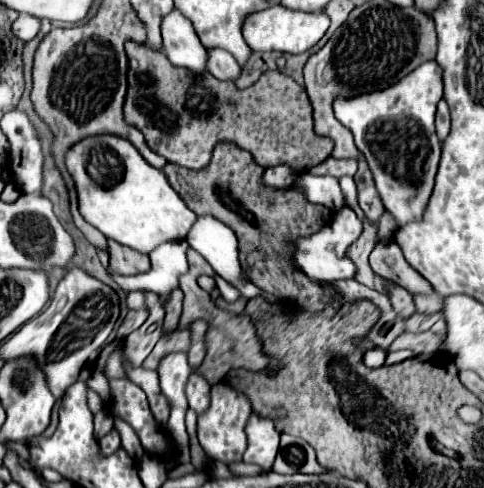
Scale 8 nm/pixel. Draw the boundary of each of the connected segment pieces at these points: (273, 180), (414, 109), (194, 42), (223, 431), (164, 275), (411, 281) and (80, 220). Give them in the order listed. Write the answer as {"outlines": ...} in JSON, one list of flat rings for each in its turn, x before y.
{"outlines":[[[275,166,275,168,265,168,263,172,263,184,271,188,289,188,295,180,295,172,291,172,287,166]],[[431,60,383,92,335,100,333,104,335,118,353,132,355,144,371,168,381,202,397,228,421,220,427,208,441,156,441,142,435,134,435,108,441,98,441,72]],[[179,10,163,18,161,32,163,32,165,56,175,66,187,68,191,72,207,70,207,50,199,42,193,24]],[[219,382,211,388,211,406,197,418,197,434,203,450,207,456,213,460,221,460,225,464,241,460,243,450,247,448,247,438,245,438,245,424,251,414,251,404,249,400,235,392,227,382]],[[187,240,161,242,151,252,151,270,135,276,115,276,115,282,125,290,149,290,159,296,167,296,179,288,179,278,189,270]],[[383,240,375,246,369,256,369,264,375,274,403,286,409,294,431,294,435,292,427,280,403,258,403,250,391,240]],[[71,204,71,214,73,214,73,222,75,222,75,226,95,244,95,248,99,248,99,250,105,250,107,252,107,238,97,230,97,228,93,228,91,224,87,224,85,222,85,218,79,214,79,206,77,204]]]}

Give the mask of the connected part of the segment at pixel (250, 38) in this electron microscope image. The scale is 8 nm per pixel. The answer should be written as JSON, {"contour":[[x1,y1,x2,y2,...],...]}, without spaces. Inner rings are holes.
{"contour":[[277,4,263,12,251,14,243,22,243,36,255,52,257,50,261,52,277,50,277,52,289,52,289,54,303,54,305,50,309,50,323,38,329,24,331,20,325,12,299,12,299,10,285,8,283,4]]}

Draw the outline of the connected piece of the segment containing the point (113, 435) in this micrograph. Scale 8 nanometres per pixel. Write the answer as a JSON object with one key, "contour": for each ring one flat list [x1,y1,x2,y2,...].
{"contour":[[113,428,107,436,103,436,101,440,101,448,103,448,103,454,109,454,109,452,115,452,119,446,121,446,121,438,119,438,119,432]]}

